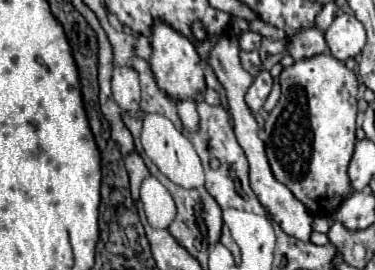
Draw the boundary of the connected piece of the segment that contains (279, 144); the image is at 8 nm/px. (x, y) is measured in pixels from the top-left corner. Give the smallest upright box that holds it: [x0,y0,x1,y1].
[264,52,356,216]

